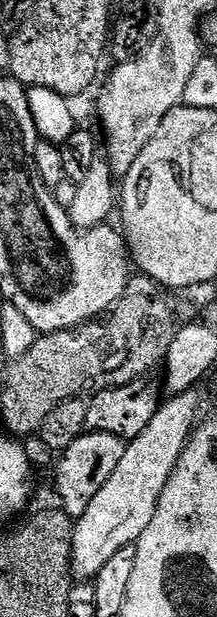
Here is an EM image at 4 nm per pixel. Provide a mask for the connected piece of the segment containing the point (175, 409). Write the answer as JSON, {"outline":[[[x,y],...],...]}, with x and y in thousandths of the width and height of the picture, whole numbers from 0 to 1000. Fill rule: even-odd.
{"outline":[[[876,632],[774,643],[737,656],[724,674],[687,681],[668,700],[585,716],[558,752],[539,752],[521,771],[484,778],[484,791],[429,804],[410,823],[392,823],[392,836],[346,846],[327,927],[350,938],[438,938],[447,927],[484,921],[535,895],[558,895],[558,888],[581,885],[622,885],[668,856],[687,856],[687,843],[705,843],[724,830],[742,797],[760,797],[760,784],[857,726],[885,697],[922,682],[908,640],[899,632]]]}

